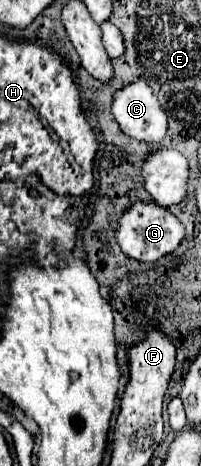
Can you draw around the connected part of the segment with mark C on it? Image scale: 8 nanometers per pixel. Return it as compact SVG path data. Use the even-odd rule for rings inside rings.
M144 80L132 82L114 92L112 116L130 138L160 142L166 134L166 114Z

